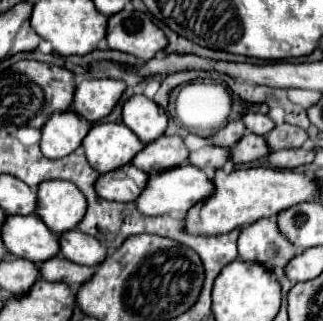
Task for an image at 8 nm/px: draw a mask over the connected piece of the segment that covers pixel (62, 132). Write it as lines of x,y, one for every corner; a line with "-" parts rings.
54,112
42,128
40,150
46,158
64,158
74,152
90,130
90,122
74,112

